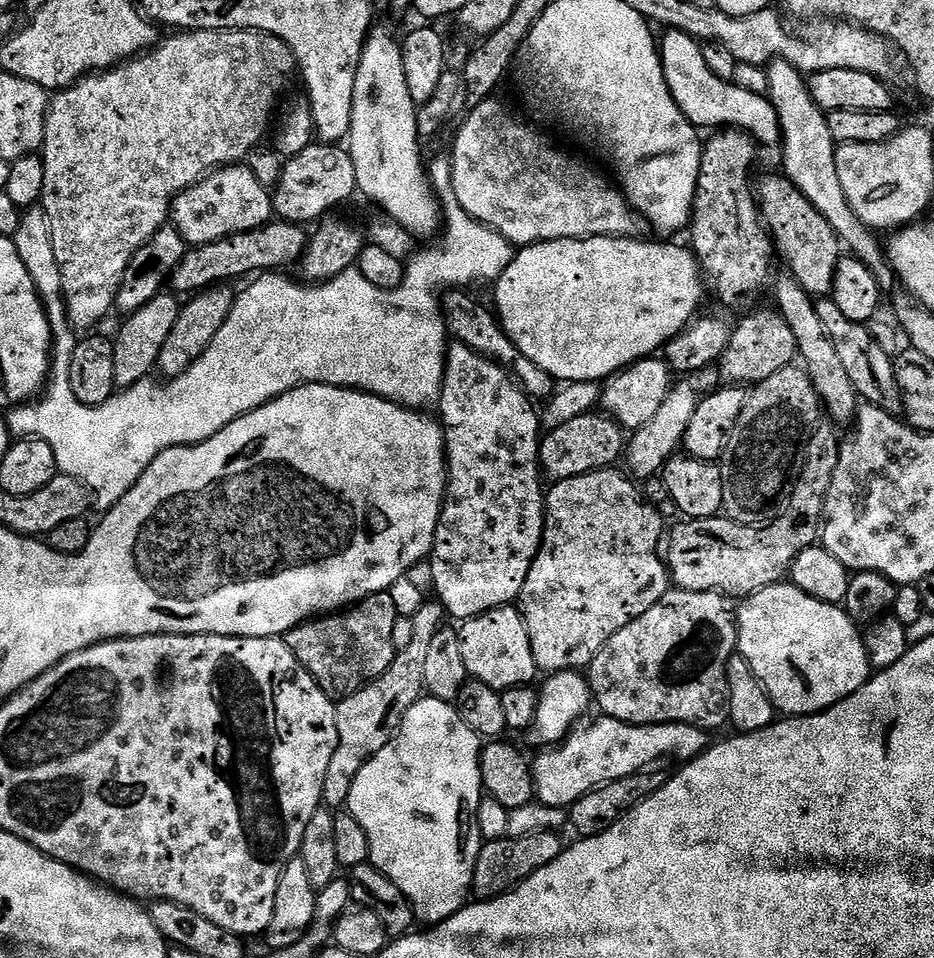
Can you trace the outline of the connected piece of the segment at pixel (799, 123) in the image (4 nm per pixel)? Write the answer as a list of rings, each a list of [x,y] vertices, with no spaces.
[[[773,60],[767,65],[766,74],[767,96],[778,114],[780,123],[782,149],[784,148],[783,175],[808,199],[810,206],[814,206],[814,210],[818,210],[818,214],[822,214],[822,218],[830,222],[841,245],[872,271],[881,289],[888,290],[891,284],[897,283],[897,278],[892,271],[892,265],[888,262],[885,245],[882,240],[880,244],[879,238],[876,237],[879,235],[864,224],[858,218],[858,214],[854,214],[846,198],[846,190],[842,190],[836,165],[838,145],[830,134],[826,113],[816,105],[809,93],[805,75],[785,60]]]

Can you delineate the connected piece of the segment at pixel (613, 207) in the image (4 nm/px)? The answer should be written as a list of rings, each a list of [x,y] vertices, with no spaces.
[[[496,98],[483,100],[480,104],[471,109],[472,113],[464,120],[464,125],[460,128],[460,133],[456,136],[456,141],[452,144],[450,159],[452,162],[452,173],[454,174],[454,194],[458,194],[458,202],[466,214],[470,214],[480,224],[492,228],[499,235],[508,239],[508,243],[513,246],[527,246],[530,244],[541,244],[547,240],[585,240],[591,236],[627,236],[635,237],[636,232],[642,225],[642,220],[633,209],[628,206],[628,199],[619,187],[611,179],[607,180],[600,172],[595,172],[588,164],[583,164],[576,156],[571,156],[568,152],[563,152],[560,148],[555,148],[542,133],[536,128],[531,128],[528,124],[523,124],[520,120],[515,120],[508,113],[508,108],[504,104],[499,104]]]

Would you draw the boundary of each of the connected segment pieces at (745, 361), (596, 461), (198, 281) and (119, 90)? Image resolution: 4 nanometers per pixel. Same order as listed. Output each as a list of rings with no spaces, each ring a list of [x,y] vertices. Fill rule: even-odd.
[[[779,311],[772,312],[756,312],[753,316],[745,318],[741,324],[737,323],[732,330],[732,337],[726,346],[726,350],[722,354],[722,358],[718,363],[718,370],[725,385],[728,386],[755,386],[761,384],[766,378],[770,378],[770,374],[778,374],[778,370],[793,367],[794,361],[797,359],[796,343],[794,342],[794,330],[790,330],[790,326],[786,326],[786,318],[780,316]]]
[[[593,410],[582,414],[582,418],[574,418],[565,422],[563,426],[551,429],[540,441],[540,470],[549,481],[578,478],[582,474],[597,472],[603,468],[613,467],[616,459],[623,457],[626,452],[626,432],[617,420],[600,410]]]
[[[269,222],[249,232],[218,238],[218,242],[210,242],[206,246],[189,247],[188,253],[171,274],[171,291],[176,294],[199,294],[225,282],[232,282],[228,280],[236,280],[239,276],[251,277],[253,274],[268,274],[273,270],[287,269],[284,268],[287,264],[295,265],[304,255],[309,239],[309,233],[301,225]]]
[[[184,30],[172,34],[169,40],[161,39],[147,52],[133,56],[131,60],[117,64],[115,68],[89,74],[76,81],[71,88],[57,91],[51,97],[46,114],[46,130],[42,159],[46,170],[46,182],[42,186],[40,204],[46,218],[50,222],[50,242],[54,242],[54,258],[58,258],[58,270],[62,274],[62,290],[68,311],[68,322],[80,334],[87,333],[95,324],[104,320],[104,315],[113,311],[116,295],[122,286],[122,278],[126,278],[126,266],[130,266],[130,258],[138,254],[138,250],[158,229],[169,223],[172,202],[180,192],[193,188],[198,181],[204,179],[217,166],[238,164],[247,161],[254,149],[261,147],[264,135],[268,132],[268,123],[272,120],[272,111],[288,84],[288,75],[297,71],[296,59],[292,52],[277,36],[265,32],[246,32],[229,30],[227,32],[198,32]]]

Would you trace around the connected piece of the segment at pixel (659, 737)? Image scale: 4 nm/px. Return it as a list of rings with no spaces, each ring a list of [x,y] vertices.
[[[603,714],[597,717],[593,724],[585,723],[573,728],[559,744],[540,750],[536,760],[531,761],[535,799],[539,803],[551,808],[571,809],[572,804],[578,802],[578,798],[582,798],[590,790],[601,788],[603,784],[609,784],[618,778],[643,773],[651,769],[648,767],[655,760],[664,760],[667,756],[673,756],[674,759],[680,760],[679,762],[693,760],[710,744],[709,733],[703,728],[695,728],[693,724],[627,724],[618,718],[610,718]]]

